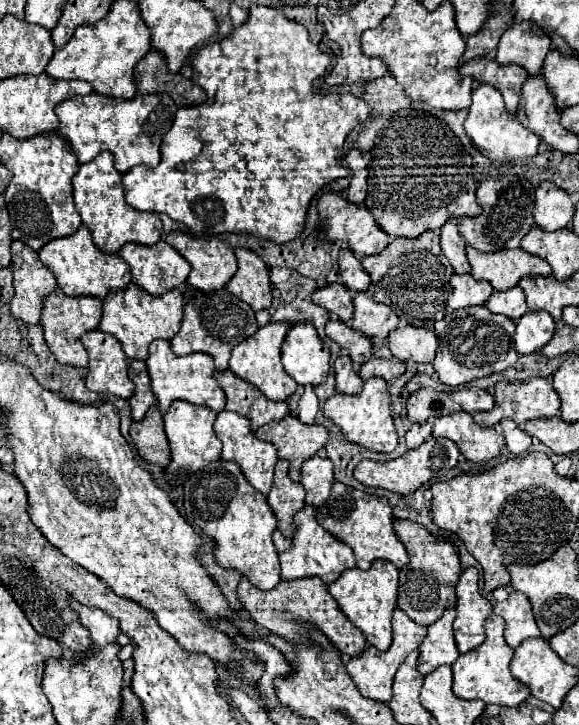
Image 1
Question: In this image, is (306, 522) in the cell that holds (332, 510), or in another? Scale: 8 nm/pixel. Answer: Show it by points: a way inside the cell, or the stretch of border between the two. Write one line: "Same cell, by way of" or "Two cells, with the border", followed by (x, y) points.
Two cells, with the border (318, 507), (317, 520), (325, 530), (331, 532), (333, 536), (336, 536), (353, 549), (356, 567)

